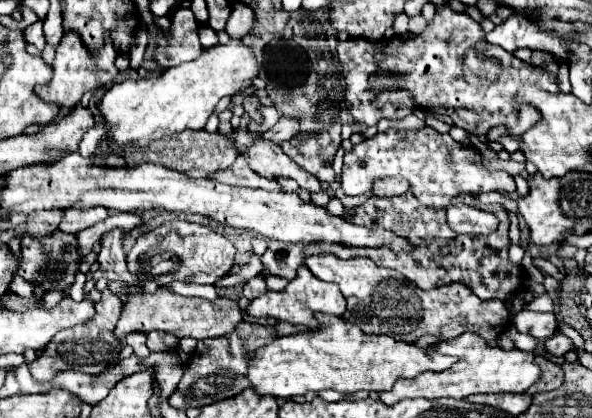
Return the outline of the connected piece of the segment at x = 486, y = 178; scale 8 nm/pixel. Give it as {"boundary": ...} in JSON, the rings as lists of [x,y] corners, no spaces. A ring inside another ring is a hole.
{"boundary":[[[423,126],[419,130],[387,130],[381,134],[375,134],[369,140],[363,140],[361,144],[353,146],[353,150],[349,154],[345,154],[345,164],[343,164],[343,172],[341,172],[341,188],[345,194],[349,196],[357,196],[357,194],[365,194],[371,190],[373,182],[377,178],[383,176],[401,176],[411,184],[411,192],[415,194],[415,198],[425,204],[425,206],[441,206],[447,208],[449,200],[461,192],[469,192],[469,194],[481,194],[481,192],[491,192],[491,190],[499,190],[499,192],[513,192],[515,190],[515,182],[509,174],[505,172],[489,172],[483,164],[483,158],[479,156],[477,148],[469,148],[463,146],[459,142],[455,142],[449,134],[439,134],[435,128],[431,126]]]}

